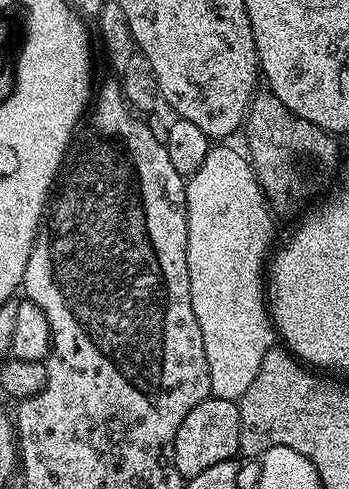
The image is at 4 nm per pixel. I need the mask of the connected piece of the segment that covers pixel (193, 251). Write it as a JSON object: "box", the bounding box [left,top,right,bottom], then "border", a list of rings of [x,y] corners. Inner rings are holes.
{"box":[186,145,276,401],"border":[[[230,145],[213,146],[204,159],[204,164],[200,165],[200,169],[194,175],[189,176],[187,180],[186,228],[188,229],[188,245],[186,246],[186,260],[188,261],[188,289],[192,297],[192,313],[196,313],[196,321],[200,325],[200,337],[204,337],[204,357],[208,357],[210,394],[215,399],[233,399],[237,401],[242,398],[244,393],[248,393],[248,385],[252,385],[252,381],[256,381],[256,373],[260,373],[260,365],[264,361],[264,357],[276,343],[274,319],[272,314],[270,315],[269,309],[266,308],[268,306],[266,280],[268,278],[268,260],[272,255],[270,242],[274,239],[274,219],[270,216],[271,208],[268,206],[268,200],[262,192],[262,187],[254,175],[247,156],[240,149],[239,152],[226,146]]]}

